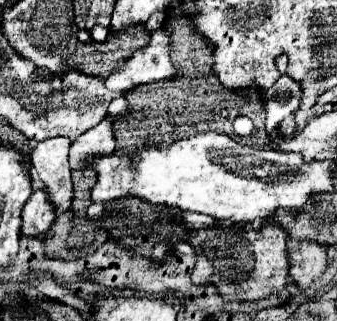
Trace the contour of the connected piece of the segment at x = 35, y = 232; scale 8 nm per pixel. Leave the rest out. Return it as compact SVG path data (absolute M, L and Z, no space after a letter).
M35 191L29 201L23 207L21 213L23 225L21 225L21 233L27 237L43 237L47 233L47 229L51 227L51 223L55 221L55 207L49 201L47 191Z

